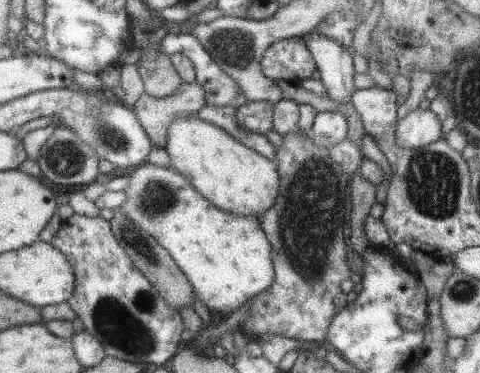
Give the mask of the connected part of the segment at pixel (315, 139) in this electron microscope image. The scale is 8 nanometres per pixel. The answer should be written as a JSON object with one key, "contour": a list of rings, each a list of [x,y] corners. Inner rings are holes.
{"contour":[[[317,112],[312,127],[307,131],[307,137],[314,145],[329,150],[347,139],[348,128],[346,117],[341,112]]]}

